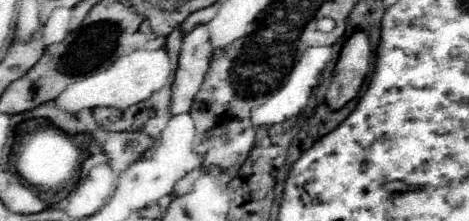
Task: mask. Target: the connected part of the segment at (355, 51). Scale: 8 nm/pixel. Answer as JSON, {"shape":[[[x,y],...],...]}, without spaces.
{"shape":[[[356,31],[340,51],[330,87],[326,91],[326,105],[332,111],[342,109],[354,99],[364,83],[370,65],[370,43],[364,31]]]}

